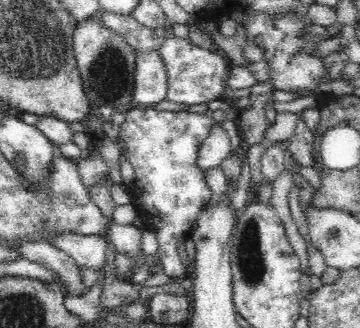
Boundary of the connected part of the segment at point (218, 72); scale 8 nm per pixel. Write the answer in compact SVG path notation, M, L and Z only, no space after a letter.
M170 35L159 48L162 62L168 78L168 88L165 100L188 105L203 104L209 100L221 98L228 93L227 60L225 56L219 56L217 52L209 52L209 49L199 48L189 38L183 39Z

